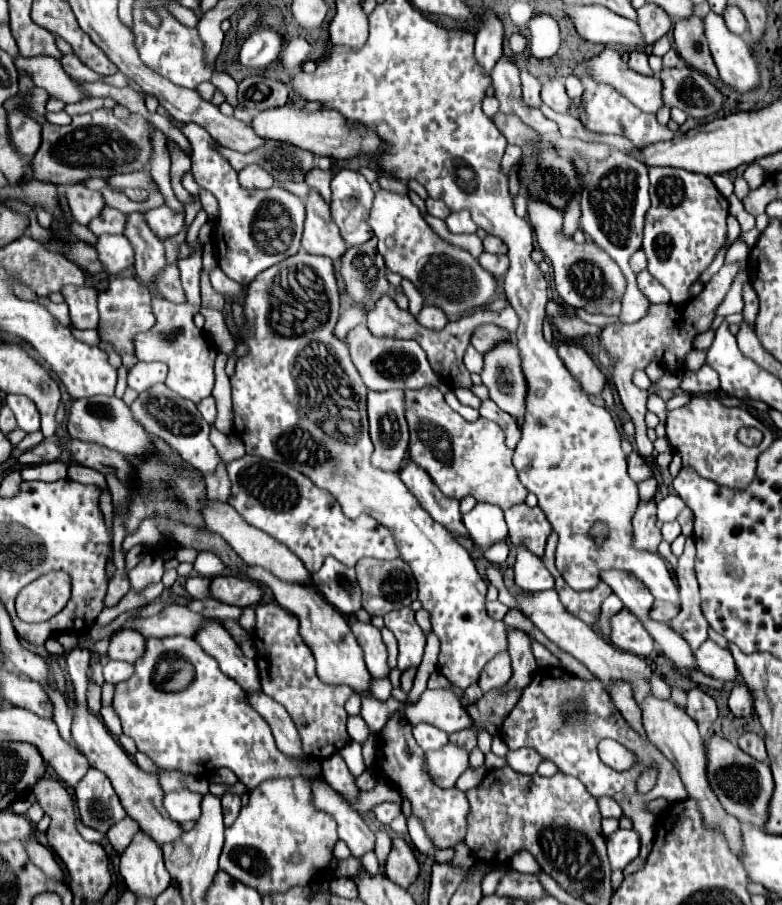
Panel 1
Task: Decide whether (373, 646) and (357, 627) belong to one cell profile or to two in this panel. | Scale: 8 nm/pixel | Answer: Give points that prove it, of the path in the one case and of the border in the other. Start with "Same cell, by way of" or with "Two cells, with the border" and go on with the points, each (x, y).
Same cell, by way of (368, 635)

